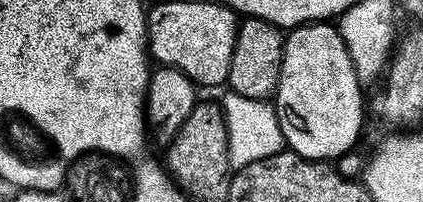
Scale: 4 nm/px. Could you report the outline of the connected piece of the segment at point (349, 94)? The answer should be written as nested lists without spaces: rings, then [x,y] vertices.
[[[331,21],[309,22],[307,26],[293,26],[284,39],[284,51],[280,57],[280,75],[276,81],[274,105],[278,124],[282,128],[287,149],[304,158],[336,160],[349,153],[360,138],[366,114],[366,94],[360,91],[362,80],[356,75],[350,52],[342,40],[339,29]]]

